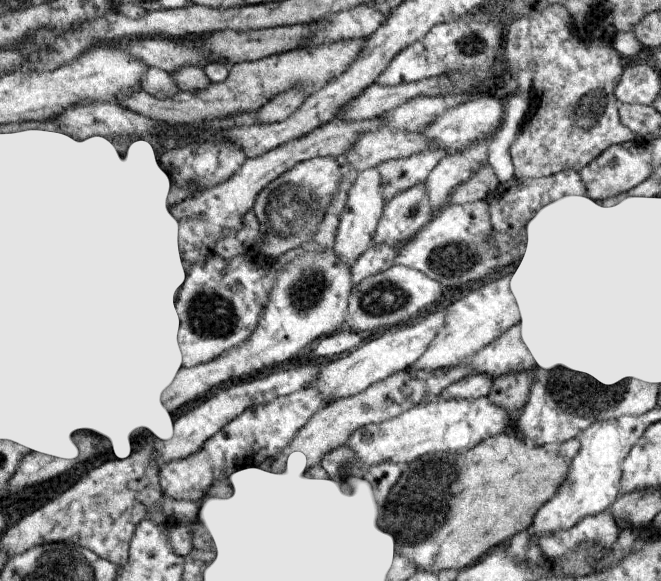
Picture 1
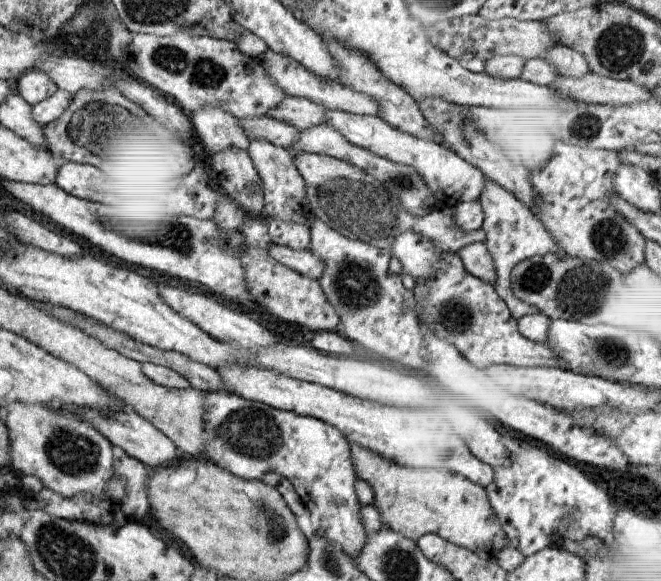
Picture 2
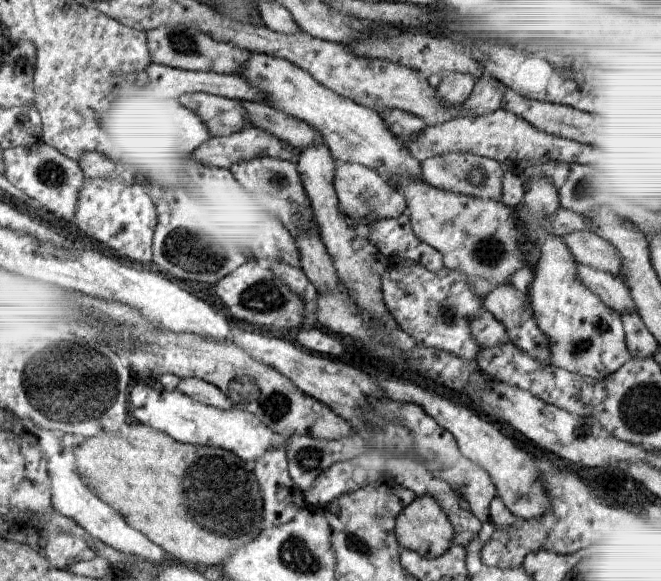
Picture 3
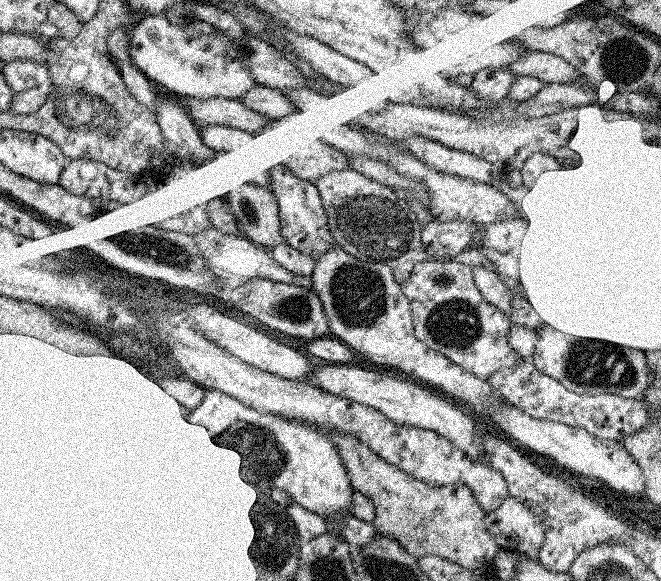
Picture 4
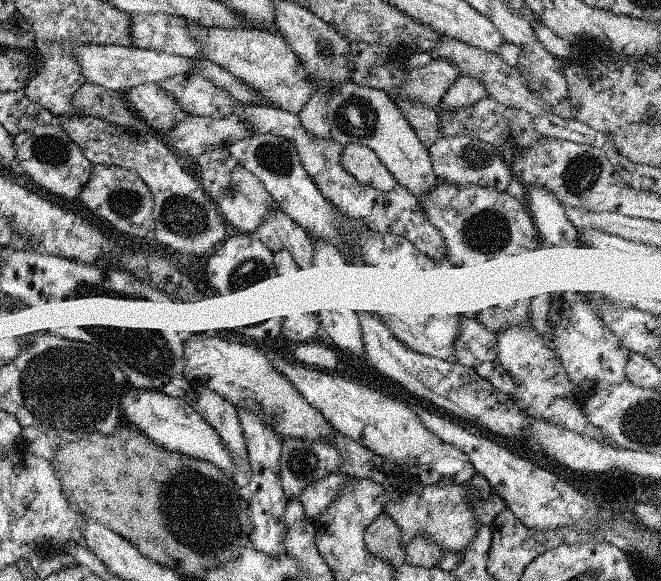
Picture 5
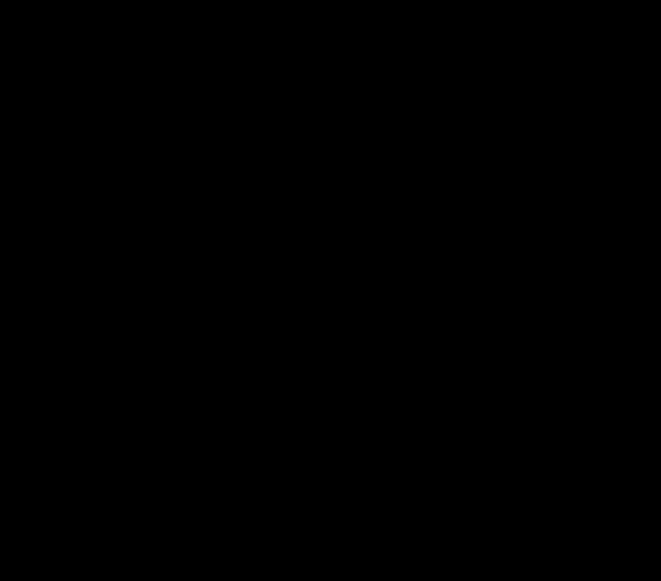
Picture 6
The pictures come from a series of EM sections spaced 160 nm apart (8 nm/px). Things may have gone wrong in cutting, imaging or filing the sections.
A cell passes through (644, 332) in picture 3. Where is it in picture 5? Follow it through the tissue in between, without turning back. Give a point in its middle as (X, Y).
(644, 374)

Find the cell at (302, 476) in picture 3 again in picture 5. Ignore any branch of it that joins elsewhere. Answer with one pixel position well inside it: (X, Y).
(300, 462)

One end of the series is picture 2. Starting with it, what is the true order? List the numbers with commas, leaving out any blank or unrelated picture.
2, 4, 1, 3, 5

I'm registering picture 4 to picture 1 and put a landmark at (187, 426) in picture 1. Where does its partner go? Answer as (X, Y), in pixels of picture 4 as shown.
(478, 438)

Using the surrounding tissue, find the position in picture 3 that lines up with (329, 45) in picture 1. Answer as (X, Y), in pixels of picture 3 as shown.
(331, 45)

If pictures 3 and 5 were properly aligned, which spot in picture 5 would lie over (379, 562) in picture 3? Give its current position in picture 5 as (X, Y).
(380, 580)

